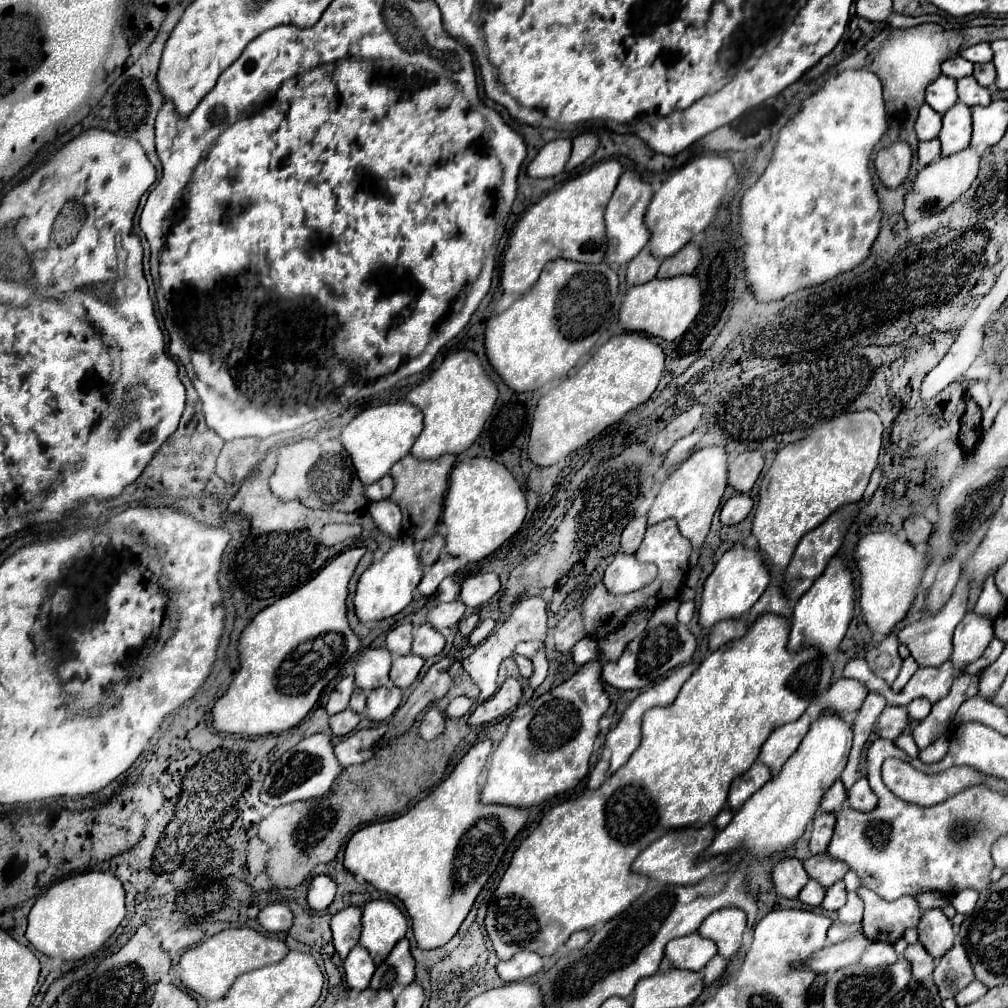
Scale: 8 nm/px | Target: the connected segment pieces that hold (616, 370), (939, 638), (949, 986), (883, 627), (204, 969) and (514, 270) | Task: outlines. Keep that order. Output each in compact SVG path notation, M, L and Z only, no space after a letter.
M639 334L613 336L585 366L537 402L527 446L529 460L537 466L553 466L601 434L607 426L619 422L629 410L651 398L661 380L663 366L663 350L649 338Z
M961 578L953 590L953 596L949 598L949 602L939 610L939 614L921 620L921 622L913 622L907 624L905 628L901 628L897 632L897 640L899 644L907 644L911 648L911 656L915 658L915 662L919 666L941 666L943 662L949 660L951 656L951 636L955 626L961 622L965 610L967 610L967 594L969 594L969 586L967 582Z
M955 944L951 950L943 954L943 958L937 962L933 980L939 988L939 996L953 998L961 988L965 988L973 980L973 968L967 960L965 950Z
M871 532L859 540L853 550L855 566L859 570L859 606L861 618L869 630L881 638L887 636L897 622L901 622L915 598L917 584L925 572L925 554L917 554L915 548L901 536L891 532Z
M229 928L229 930L223 930L203 942L199 942L195 948L189 948L177 964L177 974L179 974L179 982L187 990L191 990L207 1000L219 1000L221 996L225 996L225 992L231 988L231 984L235 982L235 978L239 974L275 964L287 952L289 952L289 948L285 946L285 942L281 942L277 938L265 936L251 928Z
M605 160L591 168L587 174L581 174L561 188L549 192L537 200L517 222L509 248L503 256L501 266L501 288L505 294L523 294L539 278L543 266L549 260L565 258L573 262L601 262L605 256L605 224L603 214L605 206L617 186L617 180L623 172L619 160Z

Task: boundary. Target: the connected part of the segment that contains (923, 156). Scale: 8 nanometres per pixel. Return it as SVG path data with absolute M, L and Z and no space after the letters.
M929 140L929 142L919 142L919 150L917 150L917 158L921 166L931 164L933 160L937 160L941 156L941 144L939 140Z

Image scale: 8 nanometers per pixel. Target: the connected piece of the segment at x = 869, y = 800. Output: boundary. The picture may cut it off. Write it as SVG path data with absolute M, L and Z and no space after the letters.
M859 778L849 790L849 806L861 812L871 812L873 808L877 808L877 796L869 788L867 778Z

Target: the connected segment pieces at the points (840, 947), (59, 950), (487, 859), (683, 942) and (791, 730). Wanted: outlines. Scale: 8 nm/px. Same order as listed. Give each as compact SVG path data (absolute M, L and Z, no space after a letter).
M859 934L853 940L845 940L845 942L821 948L821 952L815 952L809 960L803 962L803 966L815 974L835 972L837 968L855 964L867 944L871 944L871 940L867 940L863 934Z
M107 872L75 874L37 898L29 912L25 938L45 956L61 960L81 960L99 950L125 918L125 890Z
M491 740L477 742L427 798L395 820L357 830L345 846L345 870L405 904L421 950L441 948L457 934L497 860L529 818L529 810L479 802L477 778L491 748Z
M693 932L689 936L675 938L667 944L665 956L673 962L675 968L681 970L693 970L699 972L705 968L705 964L717 954L717 946L713 940L703 938L701 934Z
M803 714L799 720L777 728L767 738L767 742L761 748L761 756L759 758L761 758L763 764L767 764L771 768L773 774L777 774L781 770L781 766L787 762L787 758L797 750L797 746L801 744L803 736L809 730L809 724L811 724L809 716Z

